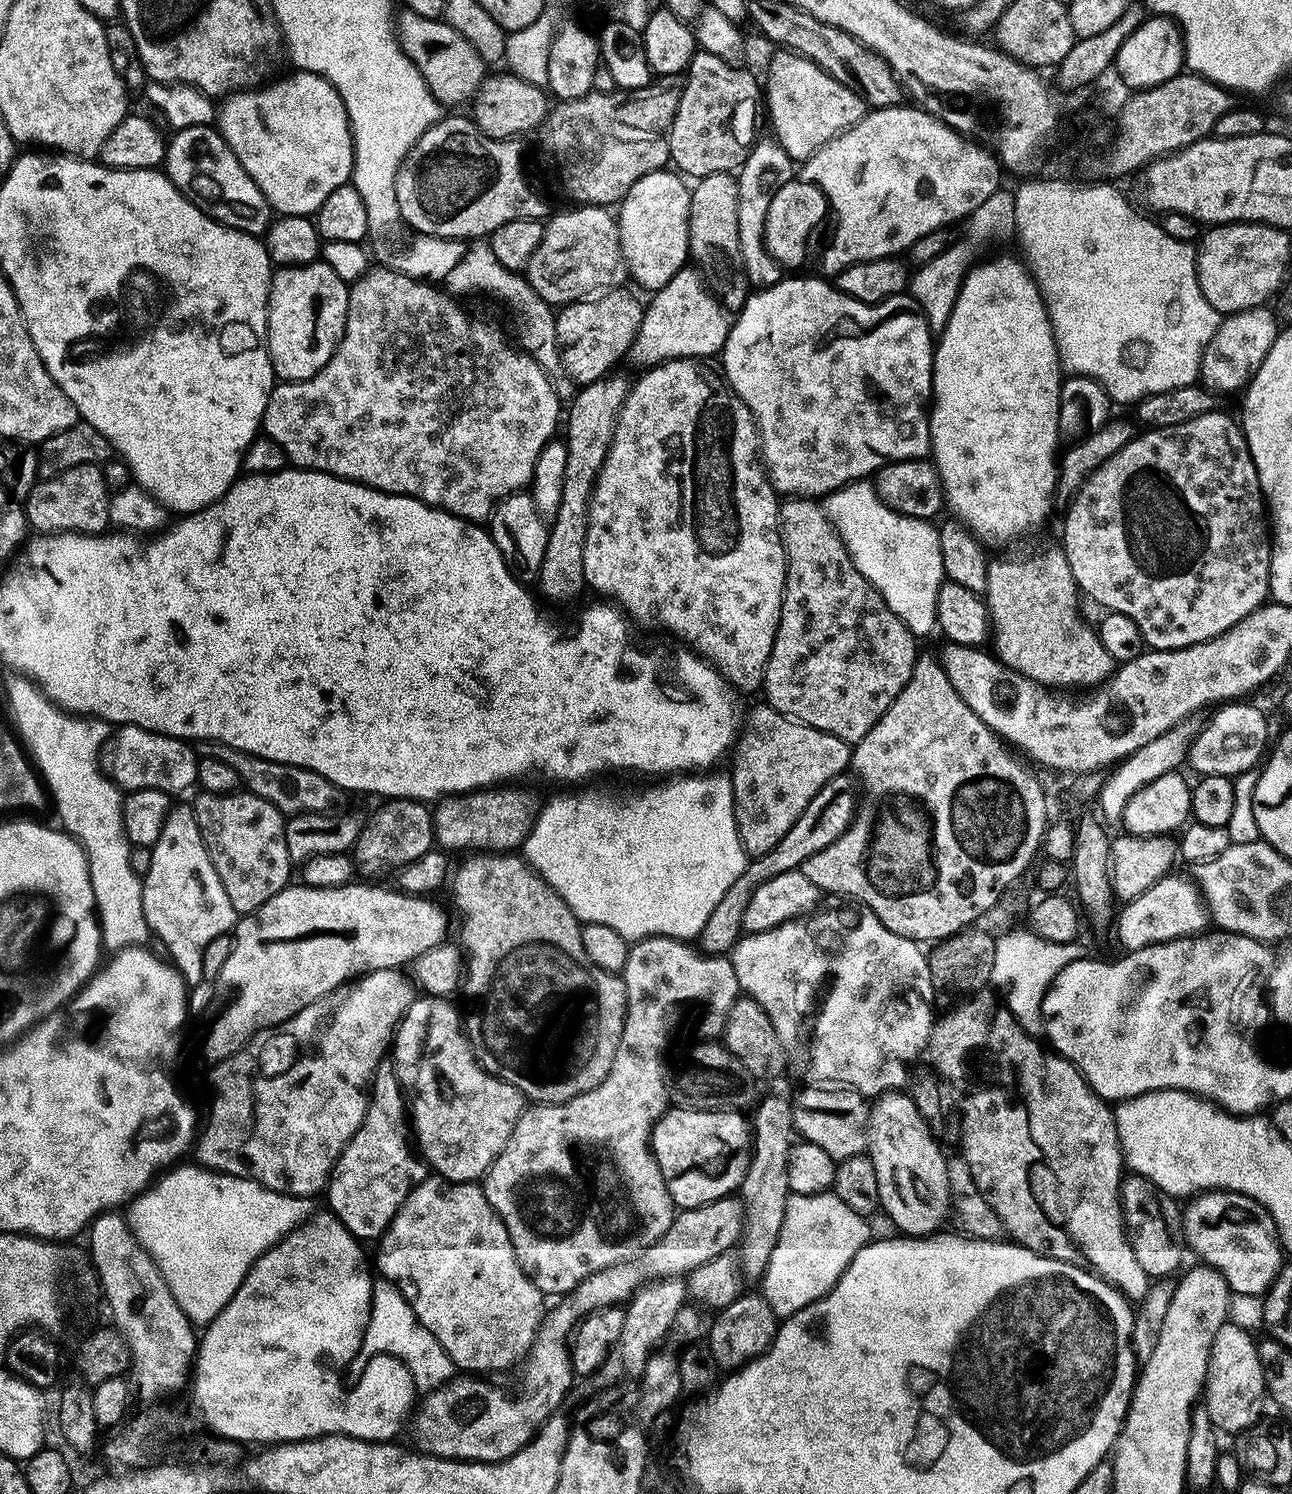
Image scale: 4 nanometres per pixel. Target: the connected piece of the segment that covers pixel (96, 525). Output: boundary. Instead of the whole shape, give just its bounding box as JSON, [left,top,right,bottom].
[22,464,110,534]

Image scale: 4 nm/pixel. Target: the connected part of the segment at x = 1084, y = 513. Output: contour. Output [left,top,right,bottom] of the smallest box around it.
[1062,410,1272,650]

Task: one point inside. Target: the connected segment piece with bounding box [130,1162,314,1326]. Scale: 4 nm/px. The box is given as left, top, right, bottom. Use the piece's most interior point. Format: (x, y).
(205, 1229)

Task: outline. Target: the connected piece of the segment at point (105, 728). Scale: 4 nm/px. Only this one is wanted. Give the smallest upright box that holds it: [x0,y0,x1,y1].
[8,674,150,950]

